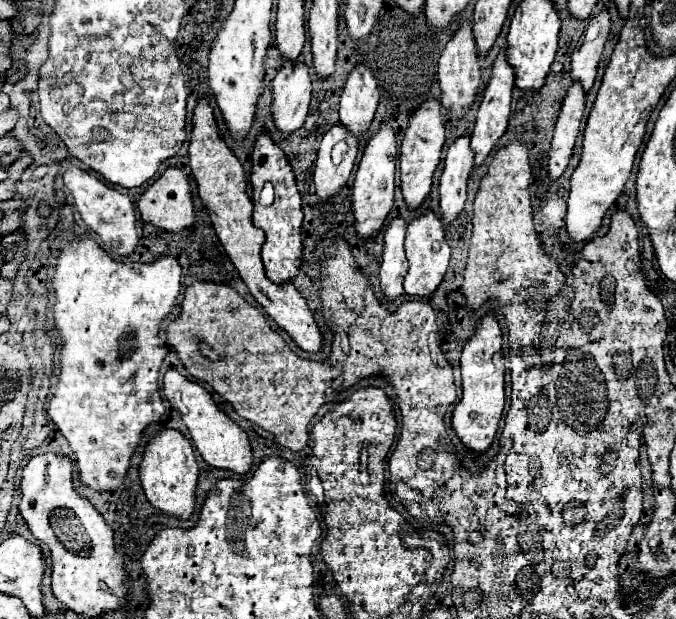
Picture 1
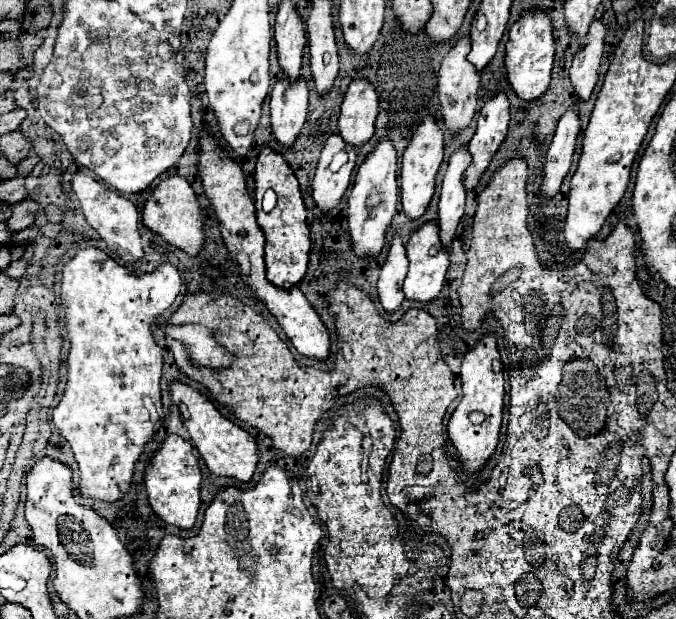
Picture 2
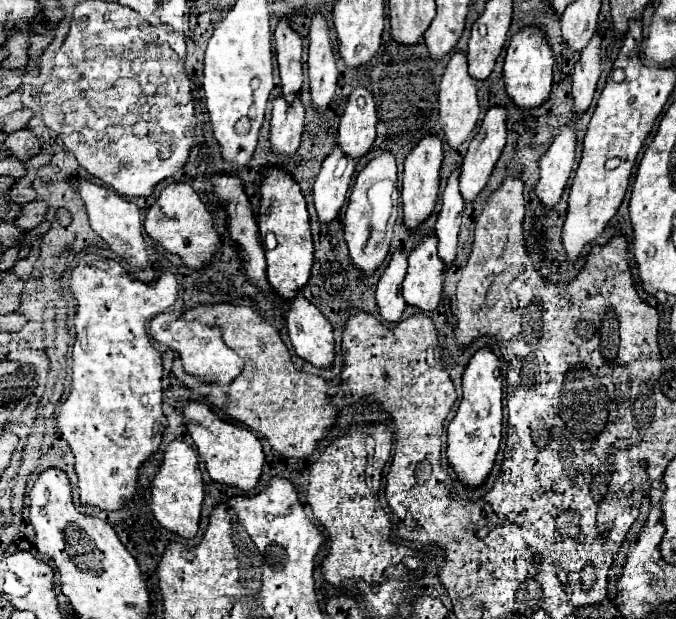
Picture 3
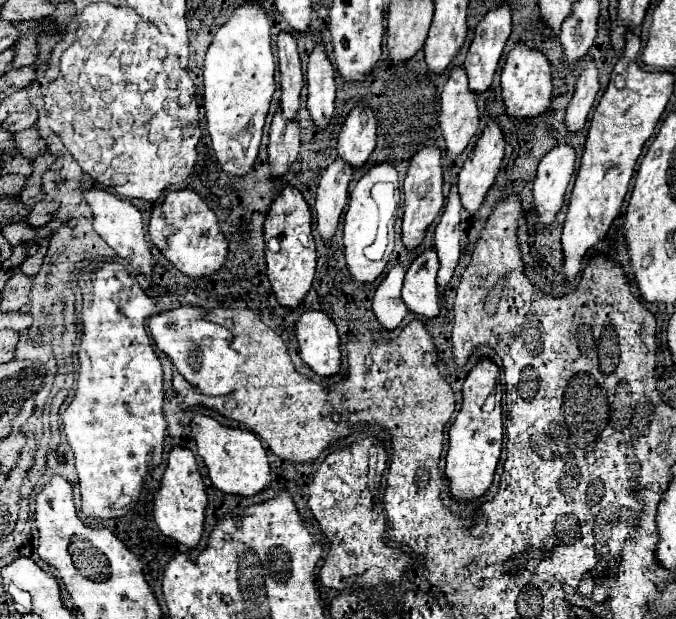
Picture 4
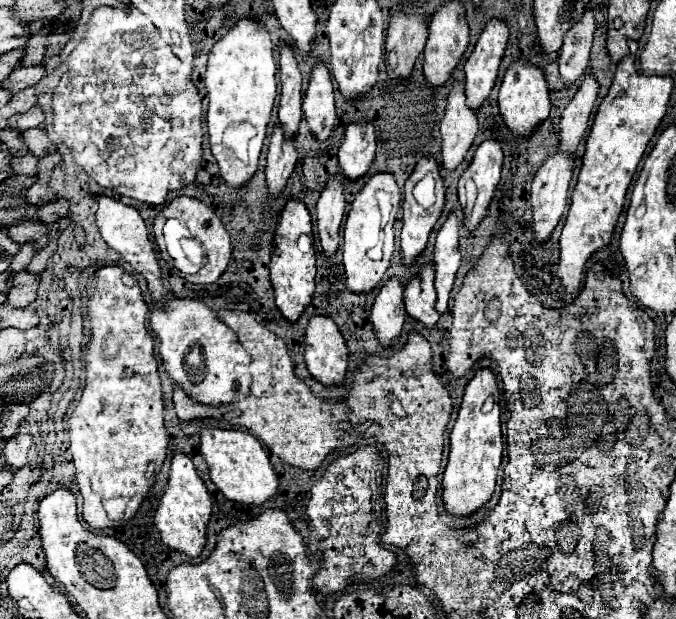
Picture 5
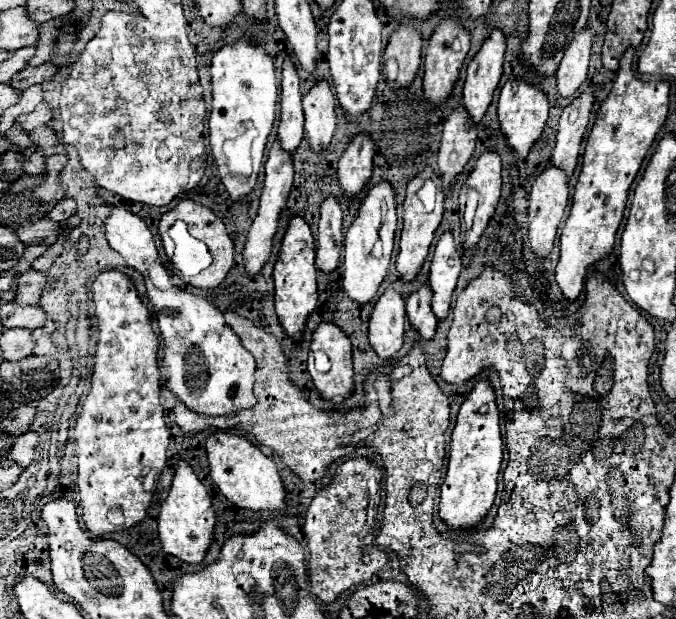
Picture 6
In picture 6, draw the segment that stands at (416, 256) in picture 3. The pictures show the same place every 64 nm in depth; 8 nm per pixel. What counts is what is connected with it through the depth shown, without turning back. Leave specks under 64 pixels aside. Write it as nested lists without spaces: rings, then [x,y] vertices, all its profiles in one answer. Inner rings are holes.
[[[422,286],[418,292],[414,292],[408,300],[406,300],[406,314],[408,320],[412,324],[412,328],[416,332],[420,332],[420,336],[424,340],[432,340],[434,332],[436,332],[436,316],[430,310],[430,300],[432,300],[432,290],[426,286]]]

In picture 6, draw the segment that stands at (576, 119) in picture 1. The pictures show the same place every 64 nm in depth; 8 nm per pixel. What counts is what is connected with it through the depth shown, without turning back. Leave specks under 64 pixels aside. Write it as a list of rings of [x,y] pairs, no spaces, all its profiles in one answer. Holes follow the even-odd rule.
[[[548,166],[536,180],[530,192],[530,202],[528,202],[528,238],[530,238],[530,250],[538,260],[546,258],[554,246],[556,234],[558,234],[558,224],[564,216],[568,204],[568,178],[564,172],[558,168]]]

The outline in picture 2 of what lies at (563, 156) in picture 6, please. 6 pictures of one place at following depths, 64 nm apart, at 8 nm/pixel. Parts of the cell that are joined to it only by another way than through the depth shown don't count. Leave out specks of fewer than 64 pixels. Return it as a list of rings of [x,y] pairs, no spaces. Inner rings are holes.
[[[592,22],[588,40],[580,46],[578,54],[574,56],[572,68],[570,68],[570,80],[574,86],[574,94],[584,102],[592,96],[592,90],[598,82],[604,34],[606,34],[606,26],[602,22]]]

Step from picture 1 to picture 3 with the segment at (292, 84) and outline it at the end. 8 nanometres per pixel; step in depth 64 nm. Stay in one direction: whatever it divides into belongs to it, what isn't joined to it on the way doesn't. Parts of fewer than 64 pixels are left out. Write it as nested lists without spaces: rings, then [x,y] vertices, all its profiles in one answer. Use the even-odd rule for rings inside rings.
[[[282,96],[274,98],[270,120],[270,150],[282,156],[294,156],[300,146],[300,134],[304,124],[304,108],[300,96],[294,104],[288,104]]]

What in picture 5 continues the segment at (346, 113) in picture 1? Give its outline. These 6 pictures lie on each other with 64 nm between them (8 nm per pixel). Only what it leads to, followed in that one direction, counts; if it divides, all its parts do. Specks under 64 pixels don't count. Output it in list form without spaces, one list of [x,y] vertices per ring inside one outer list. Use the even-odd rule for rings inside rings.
[[[372,122],[350,124],[346,128],[344,142],[338,150],[340,172],[350,182],[362,178],[374,160],[374,148],[376,148],[376,136],[374,136]]]

